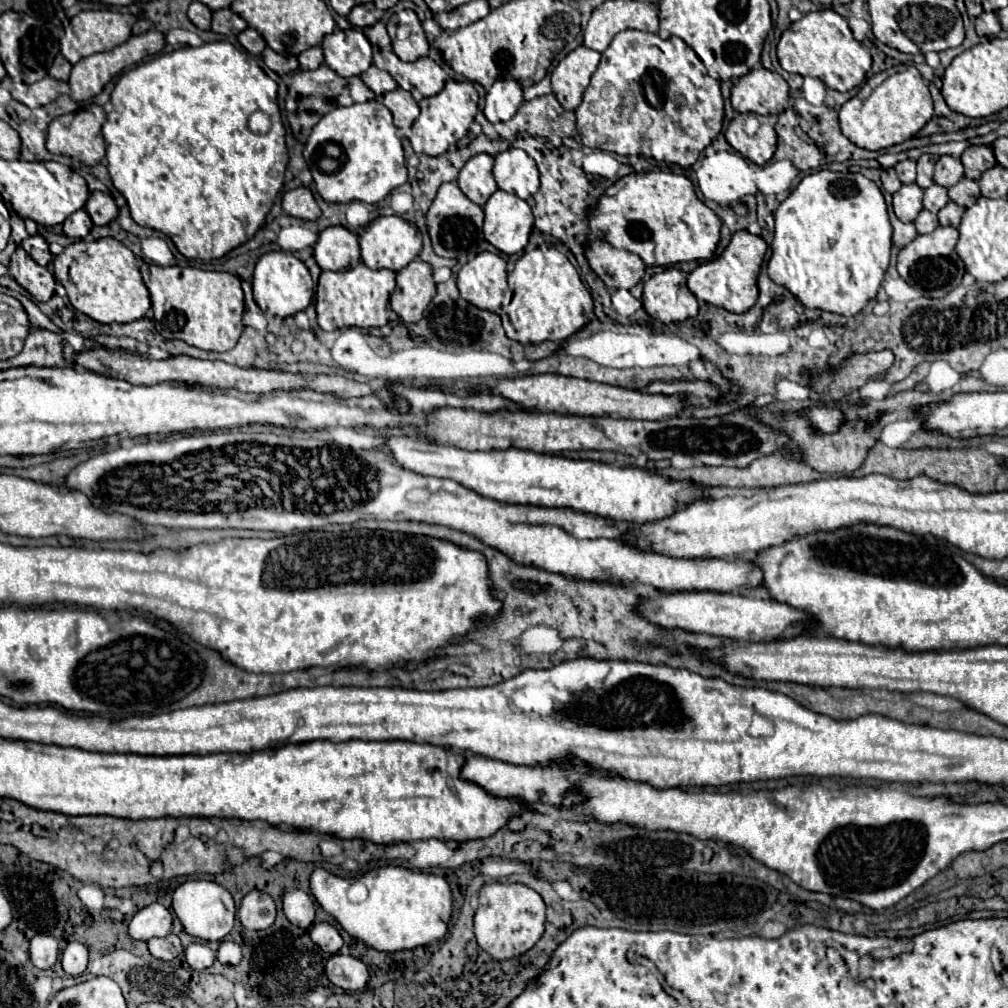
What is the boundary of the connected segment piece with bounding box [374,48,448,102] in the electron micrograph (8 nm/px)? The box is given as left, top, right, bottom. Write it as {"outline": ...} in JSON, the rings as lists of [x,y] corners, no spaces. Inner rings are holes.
{"outline":[[[378,48],[374,54],[374,64],[386,70],[400,88],[408,90],[416,98],[416,102],[438,94],[448,78],[446,72],[428,56],[416,62],[402,62],[394,52],[384,52]]]}

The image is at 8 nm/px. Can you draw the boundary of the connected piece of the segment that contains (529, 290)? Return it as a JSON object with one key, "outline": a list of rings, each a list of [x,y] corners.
{"outline":[[[551,245],[526,252],[508,276],[512,286],[512,300],[499,312],[505,334],[522,344],[538,344],[544,340],[562,342],[582,330],[594,318],[592,296],[582,284],[570,260]]]}

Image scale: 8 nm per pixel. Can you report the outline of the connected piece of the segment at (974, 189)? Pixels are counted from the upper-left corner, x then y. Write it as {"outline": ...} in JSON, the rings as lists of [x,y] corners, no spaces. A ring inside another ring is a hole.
{"outline":[[[962,178],[958,184],[954,184],[952,188],[948,188],[948,196],[958,206],[970,208],[980,198],[980,188],[978,188],[978,184],[974,180]]]}

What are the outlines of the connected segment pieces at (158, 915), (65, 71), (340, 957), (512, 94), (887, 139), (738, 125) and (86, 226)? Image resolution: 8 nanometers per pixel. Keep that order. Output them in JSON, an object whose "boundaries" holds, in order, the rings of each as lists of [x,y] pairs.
{"boundaries":[[[[150,904],[142,908],[130,920],[130,936],[134,940],[150,940],[154,936],[166,936],[172,930],[172,914],[162,904]]],[[[56,56],[56,60],[54,60],[54,64],[52,64],[52,68],[48,70],[48,74],[52,76],[52,78],[56,78],[56,80],[68,80],[68,76],[70,76],[70,70],[72,70],[72,64],[64,58],[64,56]]],[[[334,954],[326,962],[326,976],[328,980],[346,990],[346,992],[358,992],[368,984],[368,968],[362,960],[356,960],[346,954]]],[[[514,78],[496,80],[494,86],[486,94],[484,104],[484,116],[494,122],[506,122],[510,120],[516,110],[522,106],[522,86]]],[[[896,66],[872,76],[862,90],[840,108],[840,130],[848,140],[866,150],[884,150],[912,138],[932,118],[932,98],[920,72],[910,66]]],[[[736,114],[734,120],[730,122],[728,130],[726,130],[726,140],[744,158],[748,158],[750,162],[762,166],[762,164],[772,160],[772,154],[776,150],[776,132],[768,124],[766,116],[758,116],[758,120],[760,120],[760,128],[758,128],[756,136],[748,136],[742,130],[744,114]]],[[[86,210],[74,212],[66,222],[64,222],[64,234],[70,238],[84,238],[92,228],[92,220]]]]}

